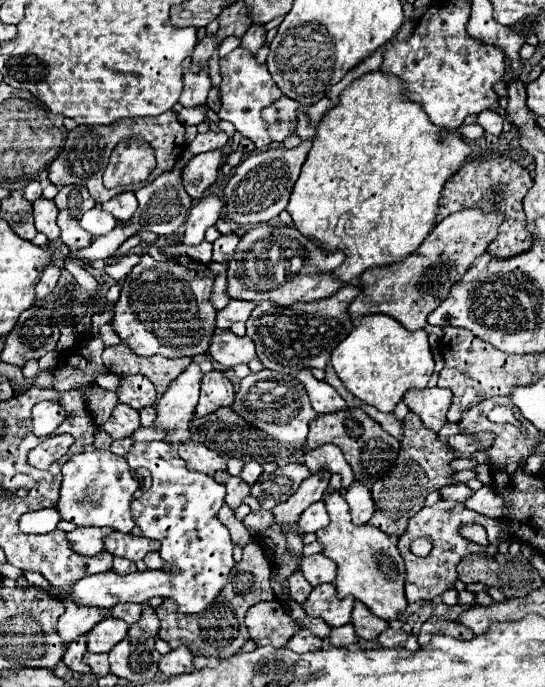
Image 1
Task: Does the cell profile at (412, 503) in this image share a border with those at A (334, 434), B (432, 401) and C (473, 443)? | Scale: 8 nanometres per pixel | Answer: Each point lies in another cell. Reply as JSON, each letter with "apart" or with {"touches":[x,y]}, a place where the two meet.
{"A":{"touches":[391,467]},"B":{"touches":[422,422]},"C":{"touches":[452,449]}}

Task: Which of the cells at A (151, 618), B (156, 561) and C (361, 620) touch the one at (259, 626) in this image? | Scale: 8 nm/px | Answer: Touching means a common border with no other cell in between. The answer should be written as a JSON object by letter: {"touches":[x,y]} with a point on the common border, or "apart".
{"A":"apart","B":"apart","C":"apart"}

